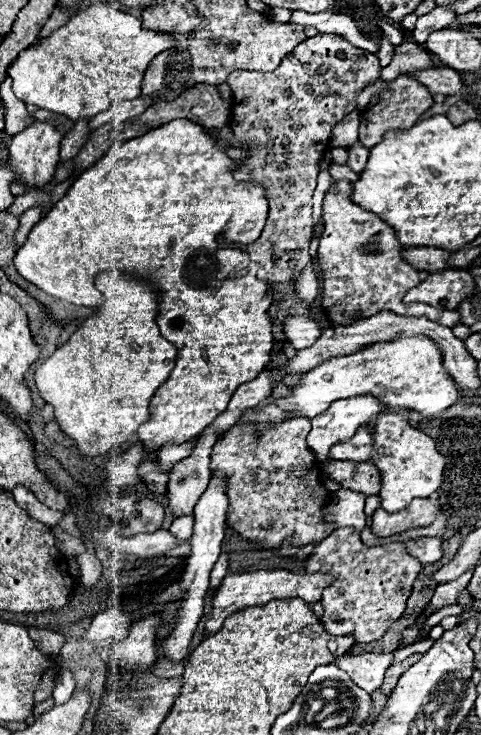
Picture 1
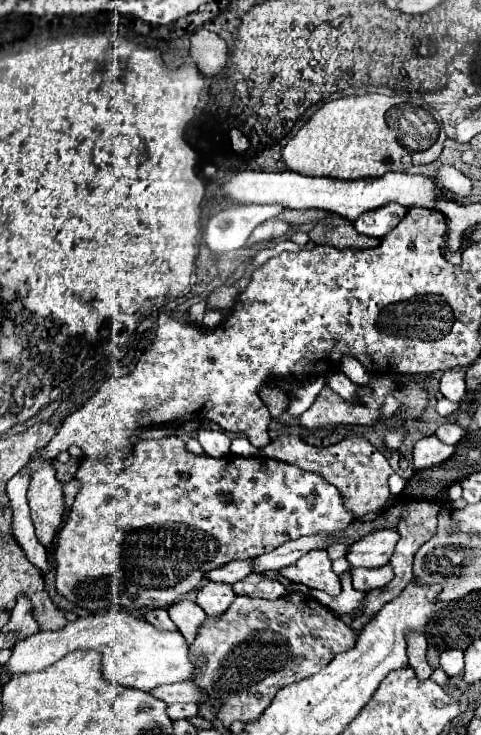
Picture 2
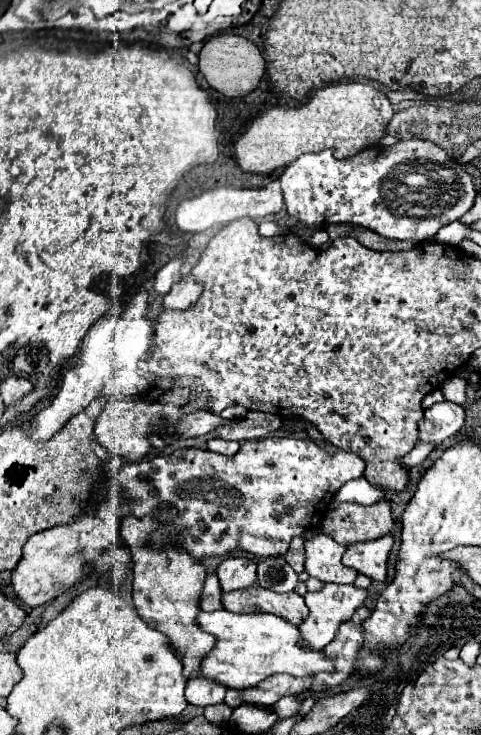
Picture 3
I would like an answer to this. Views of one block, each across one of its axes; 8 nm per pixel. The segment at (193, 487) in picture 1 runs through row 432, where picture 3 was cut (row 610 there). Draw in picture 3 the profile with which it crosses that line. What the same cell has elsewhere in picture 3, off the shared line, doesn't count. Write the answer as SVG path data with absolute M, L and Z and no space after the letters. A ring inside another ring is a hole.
M214 574L206 576L204 580L204 590L202 590L202 596L200 596L200 608L206 610L206 612L214 612L214 610L220 610L222 608L222 590L220 590L220 584L218 584L218 578Z

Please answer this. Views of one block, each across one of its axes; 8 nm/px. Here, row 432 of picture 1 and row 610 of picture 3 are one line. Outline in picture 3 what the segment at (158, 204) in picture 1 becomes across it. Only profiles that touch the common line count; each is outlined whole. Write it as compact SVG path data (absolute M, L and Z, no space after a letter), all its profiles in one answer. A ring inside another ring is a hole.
M156 514L146 516L146 518L124 518L122 520L122 528L120 534L126 540L126 544L132 550L132 558L134 558L134 606L140 614L140 618L144 618L152 628L160 630L162 634L166 634L172 644L184 652L182 664L184 664L184 676L186 678L194 678L200 666L200 658L204 658L204 654L208 654L208 650L214 646L214 638L210 634L204 634L194 618L200 612L198 608L198 600L200 600L200 590L206 578L206 570L202 564L198 564L196 560L192 560L182 548L168 548L164 552L152 552L148 548L144 548L144 544L148 542L148 536L158 528L156 522Z

